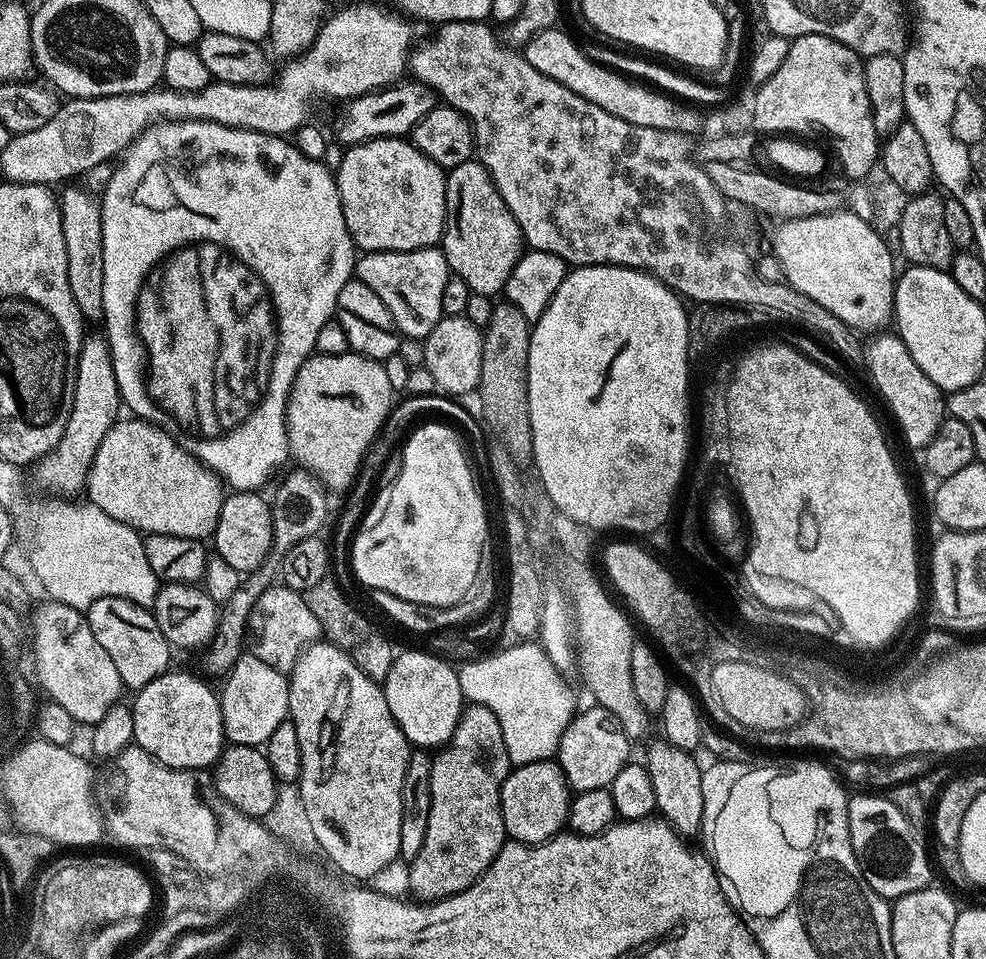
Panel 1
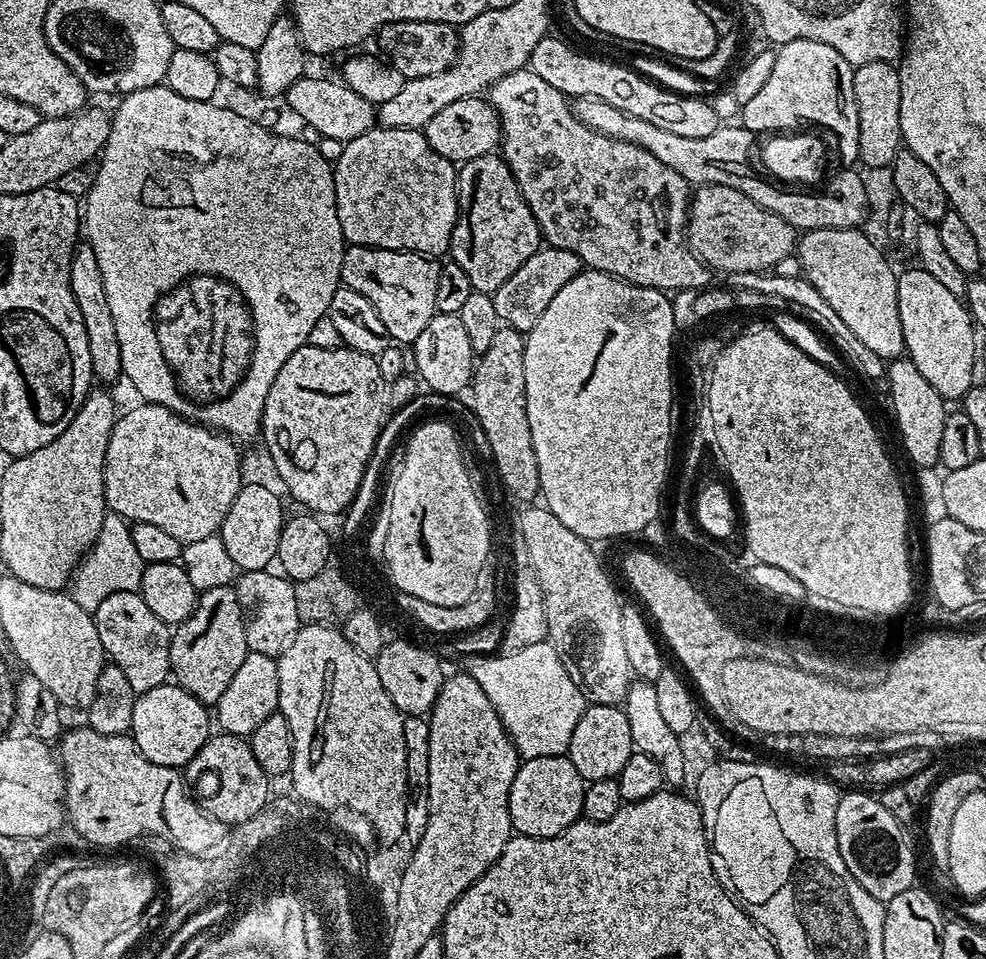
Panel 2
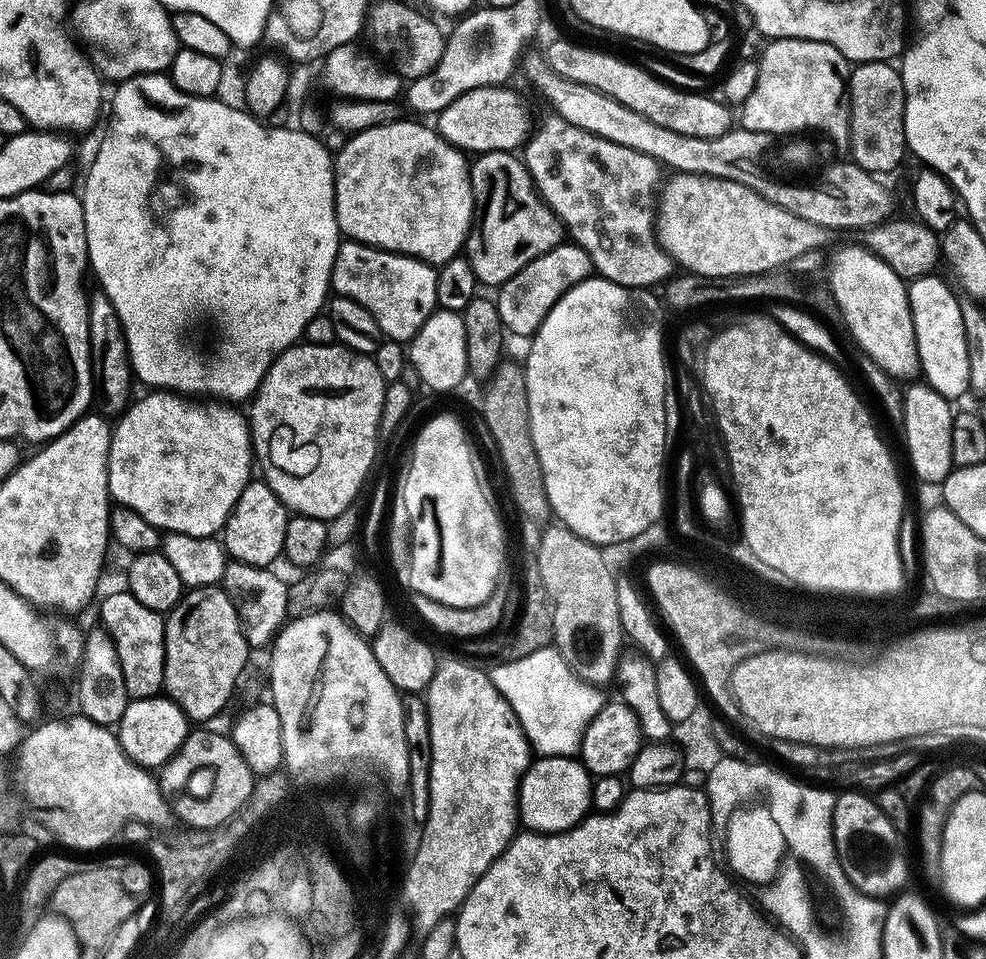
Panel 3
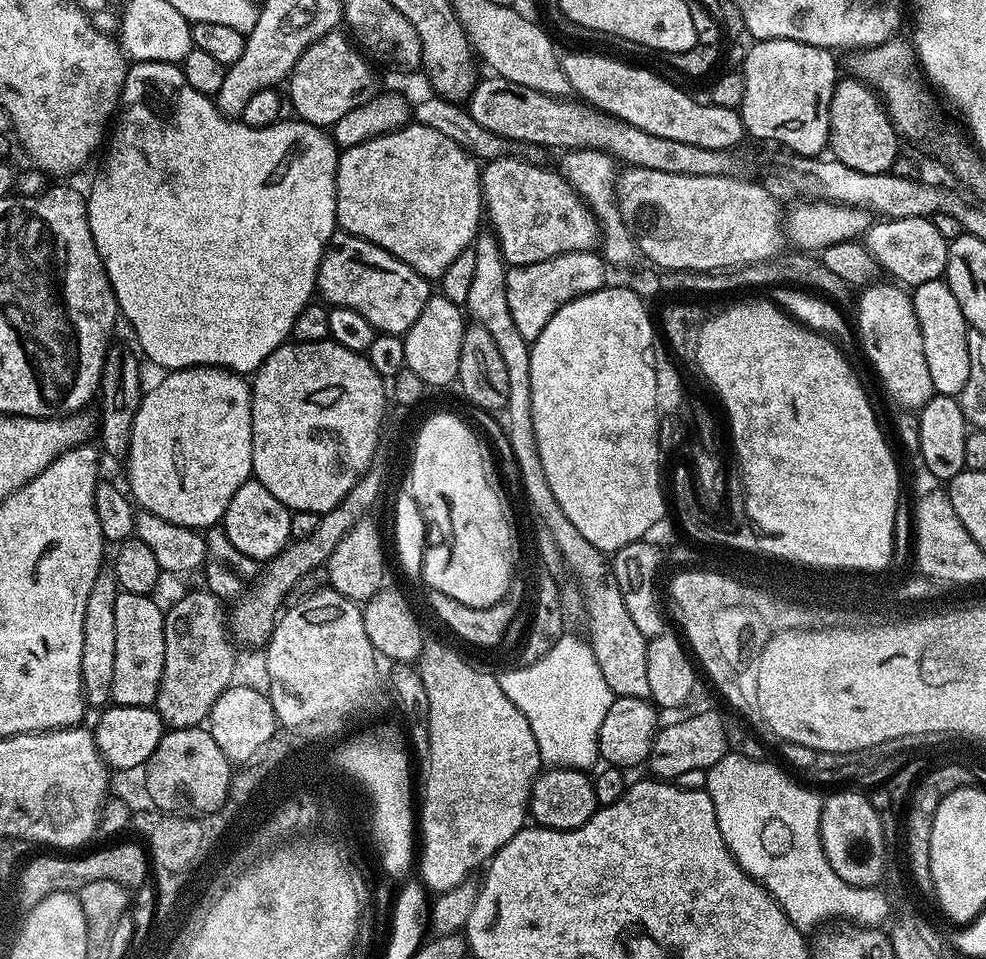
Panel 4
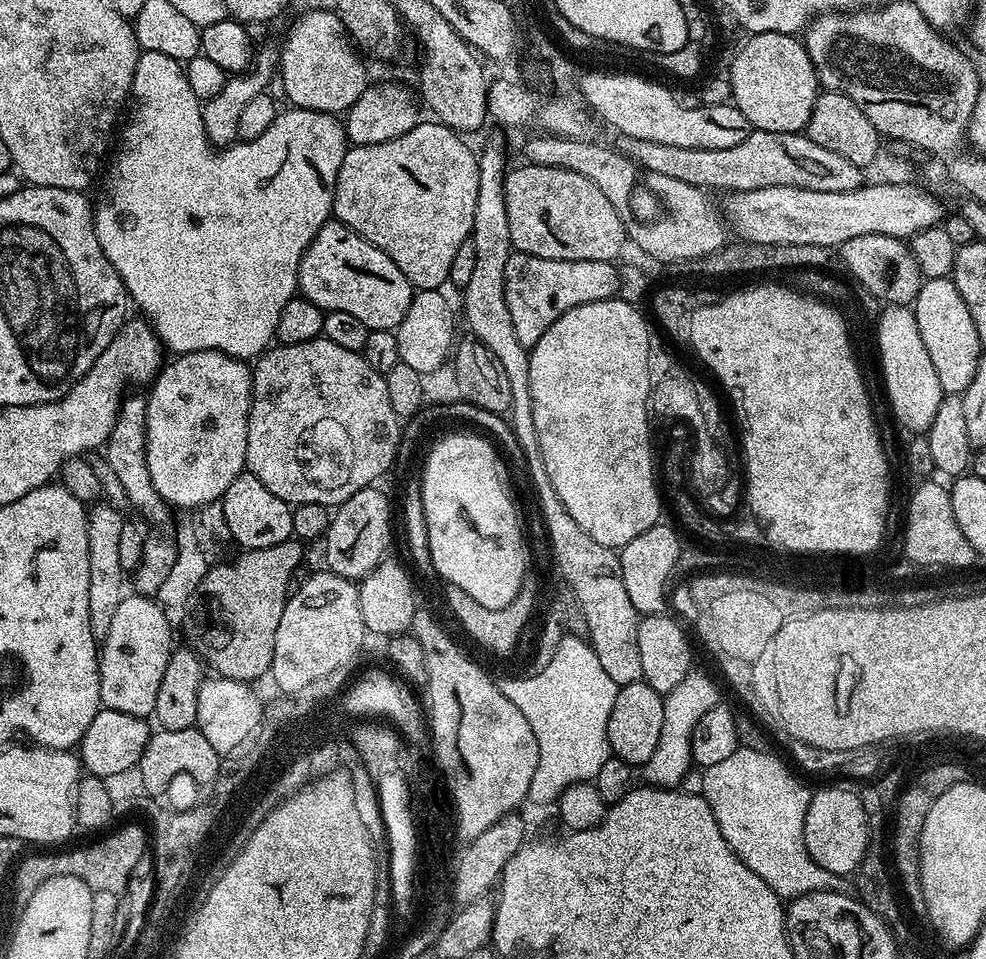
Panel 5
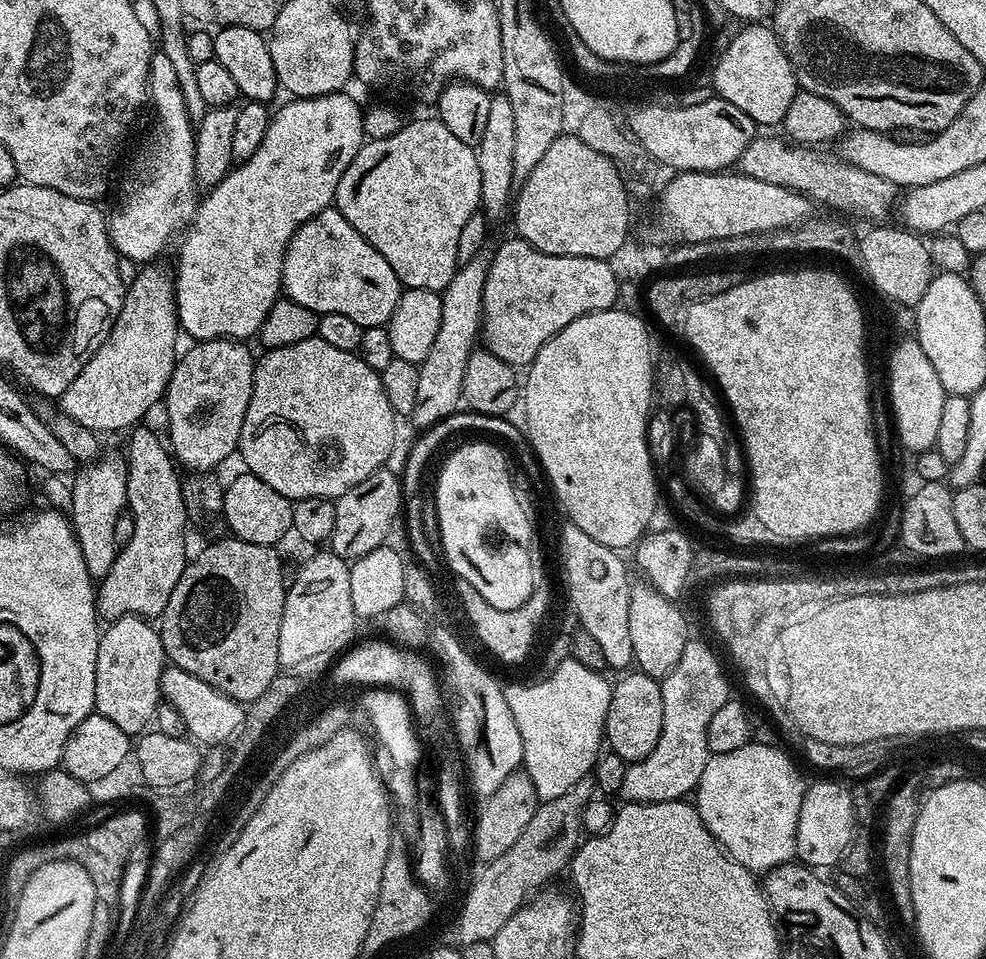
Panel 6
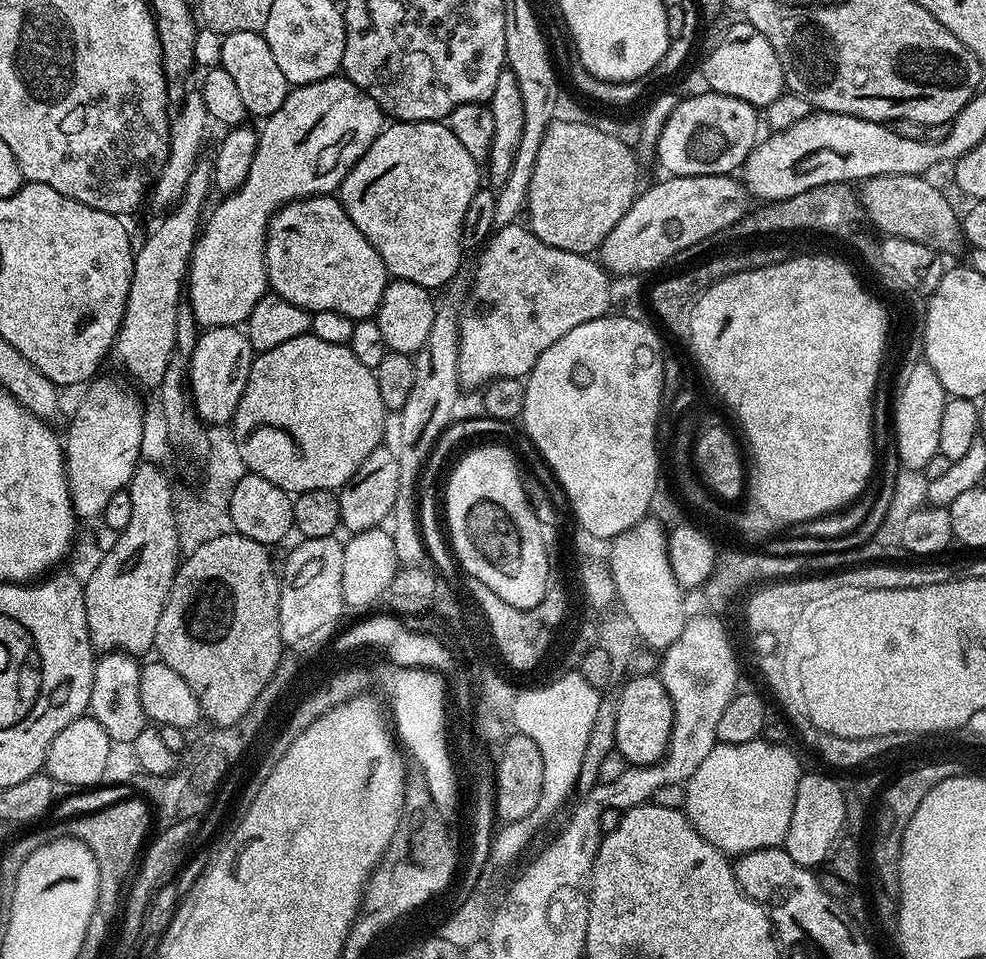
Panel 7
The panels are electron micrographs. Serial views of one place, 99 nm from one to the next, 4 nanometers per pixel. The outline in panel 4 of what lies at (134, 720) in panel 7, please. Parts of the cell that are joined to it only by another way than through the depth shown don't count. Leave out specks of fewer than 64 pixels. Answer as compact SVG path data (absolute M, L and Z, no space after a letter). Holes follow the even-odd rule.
M117 591L114 602L114 630L118 630L118 634L114 637L114 682L111 699L113 705L143 708L155 705L166 662L164 613L165 611L152 601L151 595Z

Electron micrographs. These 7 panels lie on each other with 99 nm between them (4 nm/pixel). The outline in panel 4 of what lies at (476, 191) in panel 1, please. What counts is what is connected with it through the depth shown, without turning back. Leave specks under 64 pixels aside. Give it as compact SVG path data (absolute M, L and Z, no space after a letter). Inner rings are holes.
M515 155L489 160L483 165L480 174L482 204L486 209L487 223L488 220L492 223L491 231L500 243L505 265L533 264L554 258L558 254L591 252L600 243L600 224L596 215L557 171L552 169L551 172L548 168L539 168L540 166L539 163Z

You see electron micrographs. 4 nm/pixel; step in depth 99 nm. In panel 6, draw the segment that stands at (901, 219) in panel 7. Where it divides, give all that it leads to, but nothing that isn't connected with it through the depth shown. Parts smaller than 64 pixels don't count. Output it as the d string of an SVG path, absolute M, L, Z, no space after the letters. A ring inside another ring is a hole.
M760 134L750 142L750 146L746 146L738 161L739 171L743 175L758 178L758 182L774 182L774 186L786 186L801 192L817 205L829 204L844 212L854 212L872 220L868 222L883 221L892 203L895 200L897 203L898 189L894 182L886 182L886 178L878 178L878 174L870 174L866 170L858 170L858 166L845 164L839 155L831 156L828 150L793 144L777 136Z

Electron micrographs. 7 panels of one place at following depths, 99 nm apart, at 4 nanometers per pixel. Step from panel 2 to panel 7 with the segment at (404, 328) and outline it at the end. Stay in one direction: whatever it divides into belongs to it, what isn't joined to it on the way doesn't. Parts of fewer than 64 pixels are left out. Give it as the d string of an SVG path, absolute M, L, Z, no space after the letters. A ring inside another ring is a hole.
M335 195L308 196L305 200L285 204L272 216L262 243L264 261L268 263L269 289L275 295L286 298L286 302L294 302L294 306L302 306L311 313L334 310L338 314L346 314L353 322L373 319L380 309L390 279L388 271L378 250L374 250L362 230L350 222L350 214L346 214Z

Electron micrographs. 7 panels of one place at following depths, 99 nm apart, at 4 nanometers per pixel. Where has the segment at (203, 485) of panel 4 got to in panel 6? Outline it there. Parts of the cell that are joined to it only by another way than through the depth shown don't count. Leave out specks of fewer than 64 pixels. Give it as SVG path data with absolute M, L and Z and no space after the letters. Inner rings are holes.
M201 340L191 346L193 348L185 356L183 353L177 359L164 392L162 409L168 415L166 440L177 465L185 464L188 470L196 474L208 474L240 447L242 422L246 418L246 406L250 406L252 375L256 366L254 355L247 348L249 345L238 340Z

